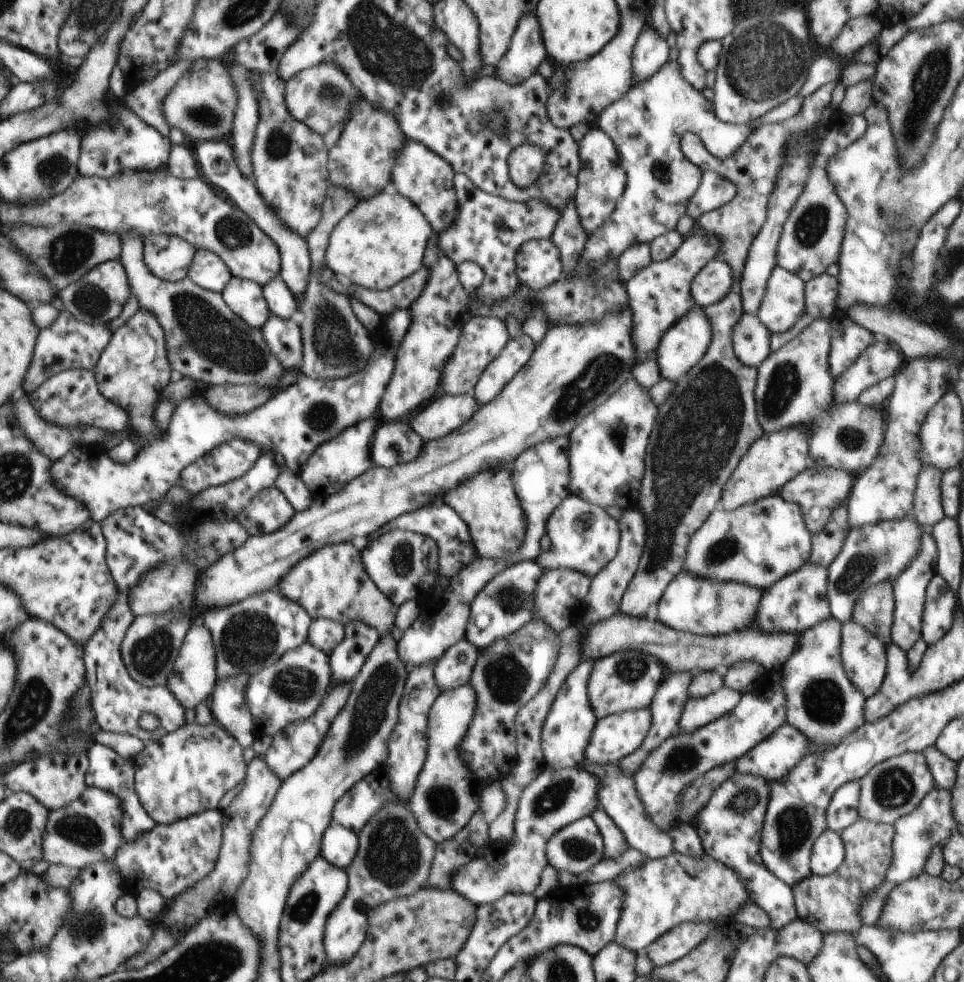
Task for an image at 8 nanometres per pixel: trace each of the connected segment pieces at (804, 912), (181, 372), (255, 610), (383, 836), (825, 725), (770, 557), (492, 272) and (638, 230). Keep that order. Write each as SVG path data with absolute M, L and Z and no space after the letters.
M862 817L843 830L840 836L845 844L845 857L838 870L826 876L811 874L791 886L798 919L812 924L823 935L830 932L854 934L860 930L863 925L858 916L860 902L884 882L892 862L894 833L894 825L876 824Z
M122 234L120 261L125 265L132 293L138 300L138 308L148 310L150 314L157 316L158 324L161 324L162 332L165 333L169 364L172 366L175 377L190 377L197 387L224 384L257 384L260 387L278 385L278 378L284 374L285 370L274 354L268 350L262 331L250 328L242 317L236 316L228 308L221 294L210 292L194 284L188 277L178 282L166 282L154 276L145 264L143 239L136 234Z
M277 589L266 590L224 608L199 608L203 624L213 633L217 649L217 680L234 674L256 674L270 666L286 651L307 640L311 616Z
M390 786L386 790L382 808L358 835L358 852L347 868L348 892L326 921L324 948L328 964L350 962L358 952L366 940L370 908L378 908L394 898L412 896L426 886L436 852L437 843L418 828L408 804L398 804L398 798L392 794Z
M834 617L822 620L818 624L807 628L798 638L798 650L792 658L783 664L784 691L786 694L786 723L797 728L812 742L816 744L828 744L836 746L852 732L856 732L860 726L864 726L864 704L866 700L858 688L850 682L846 676L841 661L841 636L842 623Z
M776 494L736 510L714 509L690 538L682 570L710 582L739 582L763 591L802 568L810 553L811 534L800 507Z
M462 173L454 175L454 190L458 200L458 214L444 232L436 233L438 248L456 265L464 261L480 265L484 280L476 294L484 304L492 306L512 296L520 284L516 276L517 250L529 240L552 238L552 232L562 218L562 211L536 198L528 202L507 201L480 190Z
M677 58L667 62L648 80L640 82L614 101L595 124L614 142L618 149L621 165L626 171L624 194L616 208L602 227L587 237L584 250L574 270L576 277L588 278L590 272L610 256L618 258L634 244L649 244L677 228L678 221L686 215L689 200L700 184L703 172L692 164L681 149L681 138L685 132L696 132L708 152L718 152L716 138L710 134L724 132L724 160L733 158L741 144L753 131L750 123L737 125L716 118L712 102L696 90L680 72Z

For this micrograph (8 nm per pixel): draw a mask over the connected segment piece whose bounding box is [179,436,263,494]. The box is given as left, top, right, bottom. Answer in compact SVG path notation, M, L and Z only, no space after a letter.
M234 438L228 442L222 442L218 447L213 448L208 454L189 464L184 471L181 472L179 478L180 484L184 490L188 490L190 494L198 494L207 488L228 484L237 478L242 478L250 470L254 468L254 464L258 462L258 458L263 451L258 448L254 442L244 440L244 438Z

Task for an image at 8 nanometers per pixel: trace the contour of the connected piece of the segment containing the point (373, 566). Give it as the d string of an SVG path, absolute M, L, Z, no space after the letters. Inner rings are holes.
M400 528L374 535L361 551L361 559L370 580L398 607L408 600L416 600L420 592L431 591L439 578L440 550L436 541Z

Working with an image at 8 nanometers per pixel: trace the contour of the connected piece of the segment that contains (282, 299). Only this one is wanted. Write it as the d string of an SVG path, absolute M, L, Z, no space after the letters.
M280 275L272 278L266 286L263 286L263 290L266 304L276 318L288 320L298 310L297 300Z

